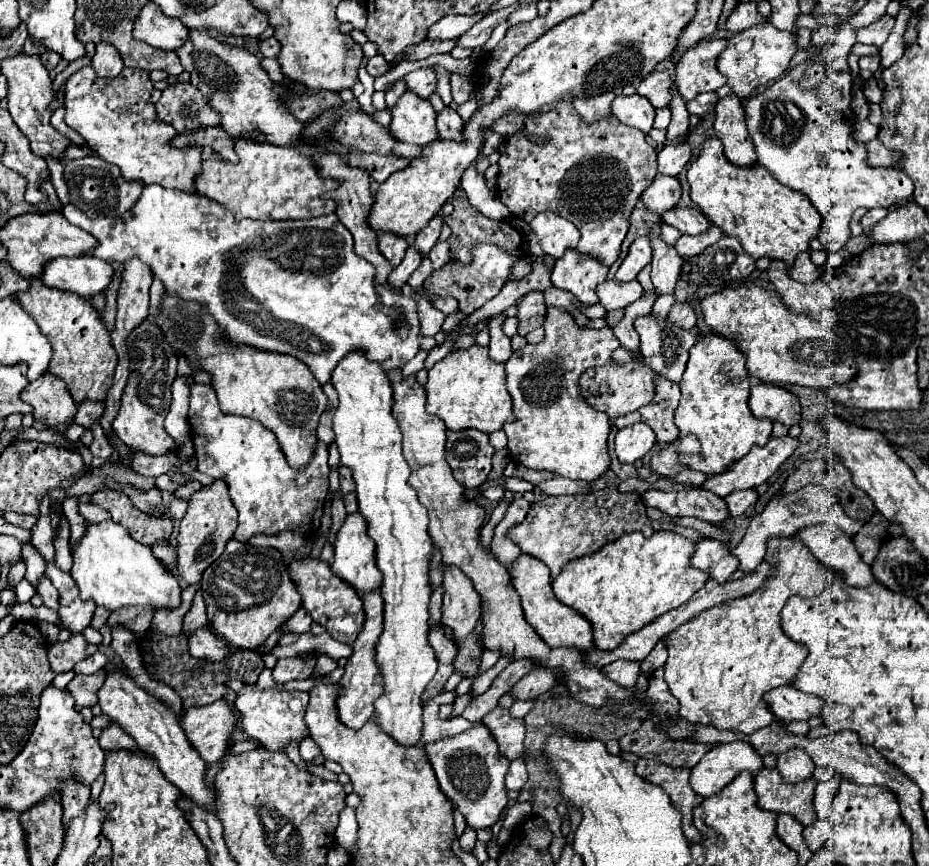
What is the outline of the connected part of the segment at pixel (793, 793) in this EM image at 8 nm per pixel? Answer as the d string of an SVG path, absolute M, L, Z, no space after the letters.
M763 769L755 775L755 791L757 805L765 811L789 813L797 817L803 825L811 825L817 821L817 813L813 807L817 781L813 777L801 783L785 783L777 769Z

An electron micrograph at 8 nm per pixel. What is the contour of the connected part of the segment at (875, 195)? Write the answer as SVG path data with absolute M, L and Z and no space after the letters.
M805 63L793 67L763 93L745 99L743 109L759 163L767 167L779 183L809 197L821 213L819 241L827 253L837 253L851 237L849 221L855 209L905 203L913 195L913 183L893 167L871 169L867 165L867 149L851 139L851 83L825 83L821 91L803 91L799 79L805 67Z

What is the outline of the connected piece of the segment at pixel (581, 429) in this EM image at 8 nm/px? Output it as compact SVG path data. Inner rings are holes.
M549 307L545 315L545 337L537 345L525 345L505 363L507 391L513 397L513 423L505 423L509 453L515 461L531 469L549 469L569 479L595 481L609 469L607 437L609 417L595 413L585 403L579 377L597 365L611 363L611 353L619 347L611 327L581 329L573 315L561 307Z

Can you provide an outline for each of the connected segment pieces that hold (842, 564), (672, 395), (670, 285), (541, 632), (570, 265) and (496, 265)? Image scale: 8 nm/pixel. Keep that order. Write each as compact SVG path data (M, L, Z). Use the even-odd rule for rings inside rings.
M819 523L799 529L795 535L809 551L829 569L843 571L845 583L853 587L867 587L873 583L871 567L855 549L853 537L843 533L835 523Z
M655 377L655 383L657 383L657 391L655 391L653 401L641 407L639 413L643 417L643 423L647 423L655 431L657 443L667 445L679 435L673 423L673 415L675 415L681 391L679 391L679 385L663 377Z
M655 225L651 229L653 233L653 261L651 261L651 279L655 285L657 295L665 295L665 293L673 293L675 283L679 279L681 273L681 263L683 259L677 255L675 247L665 245L659 239L659 225Z
M521 555L511 571L513 577L513 587L521 597L521 605L525 611L527 623L537 631L537 635L549 645L549 647L573 647L581 653L587 653L593 649L593 627L591 623L571 607L563 605L551 589L551 577L549 569L535 557Z
M573 247L555 261L551 281L555 287L573 293L583 305L593 305L597 303L595 285L607 279L607 271L609 267L595 255L583 255Z
M479 243L473 249L473 263L471 265L463 265L459 261L451 261L443 269L433 271L433 275L425 281L425 287L423 289L425 289L425 293L429 297L433 297L433 295L439 295L439 297L451 295L451 297L455 297L459 301L459 309L465 315L469 315L475 309L479 309L481 305L485 305L485 301L493 299L499 293L499 289L503 287L503 279L509 275L511 265L513 265L513 257L511 255L507 255L505 251L501 251L495 245Z

